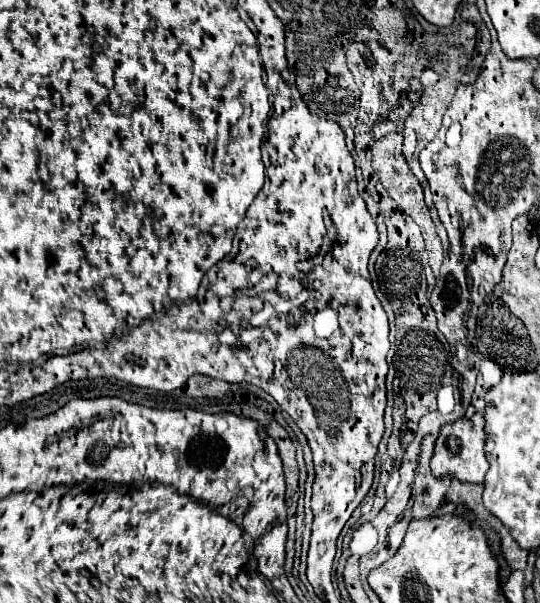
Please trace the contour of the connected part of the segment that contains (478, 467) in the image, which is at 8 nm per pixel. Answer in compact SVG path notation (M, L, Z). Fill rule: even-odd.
M476 412L472 418L460 418L452 424L442 426L430 466L436 476L450 474L462 482L484 482L484 476L488 472L488 462L484 456L484 416Z

